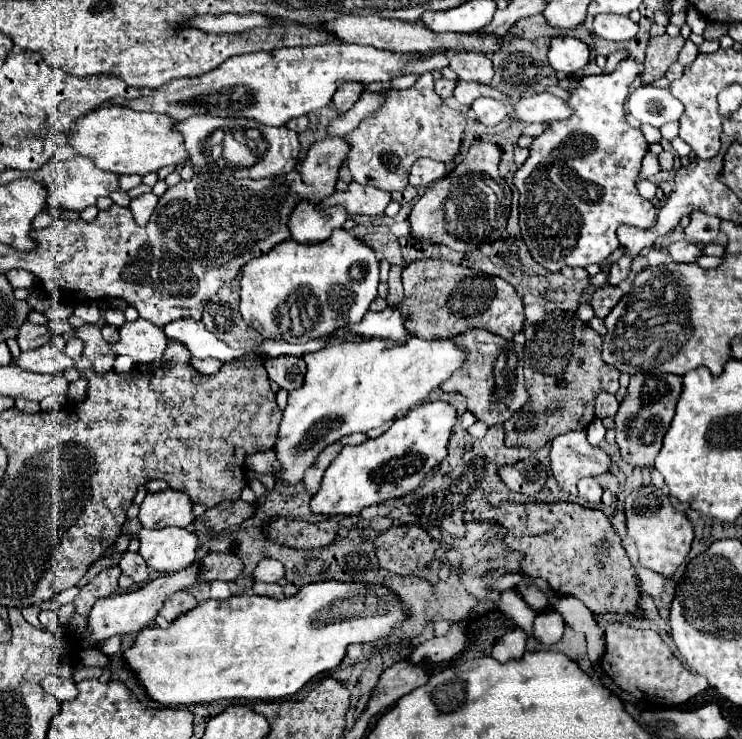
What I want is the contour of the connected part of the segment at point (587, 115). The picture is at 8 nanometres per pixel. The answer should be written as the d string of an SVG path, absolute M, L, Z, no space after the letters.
M627 57L627 59L623 59L623 61L615 67L613 73L583 77L583 79L577 83L577 89L575 89L575 93L571 95L571 99L567 101L569 107L575 109L575 113L573 113L569 119L565 119L565 121L553 121L547 131L543 131L539 137L535 137L535 141L533 141L531 147L529 147L529 151L531 151L531 153L529 153L529 159L519 167L519 171L517 171L515 177L513 177L513 183L517 185L517 189L519 189L519 193L521 193L521 197L519 197L519 225L521 225L521 235L523 235L525 243L527 243L533 259L535 259L539 265L543 265L545 269L549 269L549 271L561 271L561 269L563 269L563 263L569 265L569 267L587 267L587 265L591 265L591 263L605 263L605 259L619 247L617 229L619 229L621 225L629 225L629 227L653 227L653 223L655 223L657 209L653 207L651 201L641 199L639 193L637 193L637 189L635 189L635 181L637 181L637 177L639 177L639 173L641 173L641 161L643 161L643 157L649 153L649 143L645 141L645 137L643 137L643 133L641 133L639 129L633 129L631 125L627 125L627 121L625 121L625 111L623 111L625 99L627 99L627 95L629 95L629 85L637 79L639 67L641 67L639 61L635 61L633 57Z

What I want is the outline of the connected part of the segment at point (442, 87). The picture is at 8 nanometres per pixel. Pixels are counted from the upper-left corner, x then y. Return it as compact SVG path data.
M437 79L435 81L435 93L441 99L449 99L453 95L453 87L455 87L455 81L449 81L449 79Z

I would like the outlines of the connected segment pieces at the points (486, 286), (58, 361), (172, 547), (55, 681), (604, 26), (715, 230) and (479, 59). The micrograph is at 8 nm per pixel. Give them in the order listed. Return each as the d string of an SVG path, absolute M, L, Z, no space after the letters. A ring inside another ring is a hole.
M423 259L403 269L405 297L399 303L405 327L421 339L447 339L471 329L485 329L513 339L523 329L525 313L513 285L501 277L455 265L447 259Z
M51 343L31 349L31 351L23 351L13 363L25 371L47 373L47 375L61 375L67 367L75 365L73 359L69 359L65 353L57 351Z
M165 527L165 529L141 529L139 531L139 555L153 571L175 573L189 567L195 561L197 537L191 529Z
M47 675L41 681L41 687L47 693L51 693L59 703L75 699L75 695L77 695L77 683L73 679L63 679L59 675Z
M601 13L601 15L595 15L595 19L593 19L593 31L595 31L595 35L599 35L603 39L627 41L627 39L635 37L639 27L629 17Z
M693 211L689 227L685 227L685 235L689 241L693 241L697 245L709 245L719 235L719 223L721 221L717 217L707 219L707 215L703 215L703 213L699 215L697 211Z
M455 53L449 67L459 75L461 81L489 83L493 79L493 65L487 55L479 53Z

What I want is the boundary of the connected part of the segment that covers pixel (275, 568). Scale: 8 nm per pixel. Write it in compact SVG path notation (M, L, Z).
M261 559L253 571L253 579L265 581L265 583L277 583L279 579L283 579L283 575L285 575L285 569L275 559Z

